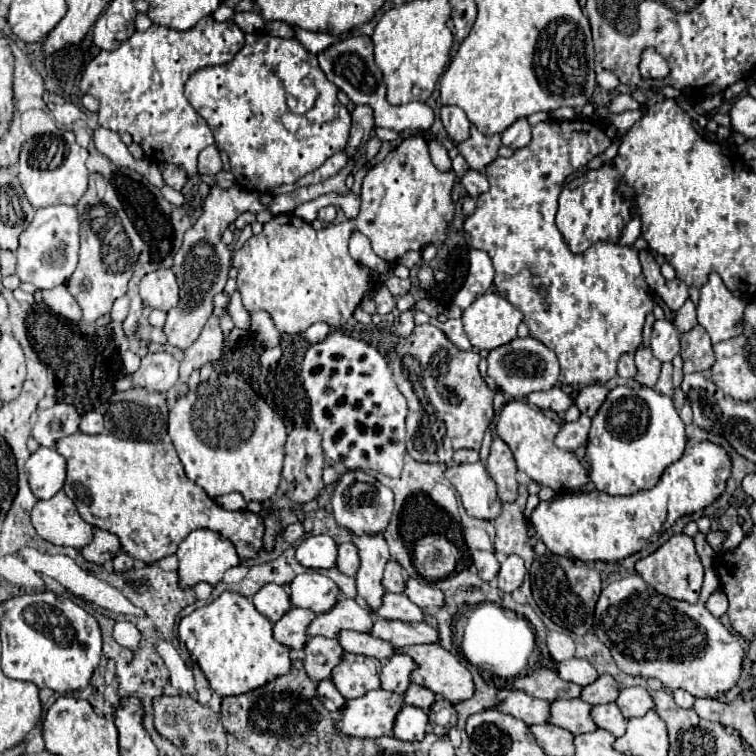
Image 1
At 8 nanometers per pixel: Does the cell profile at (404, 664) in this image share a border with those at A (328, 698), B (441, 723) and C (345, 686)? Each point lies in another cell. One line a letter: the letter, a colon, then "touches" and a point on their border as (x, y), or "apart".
A: apart
B: apart
C: touches (379, 675)

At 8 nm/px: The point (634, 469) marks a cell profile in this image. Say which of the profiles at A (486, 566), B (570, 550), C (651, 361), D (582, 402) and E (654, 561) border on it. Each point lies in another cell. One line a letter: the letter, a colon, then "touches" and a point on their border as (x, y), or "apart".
A: apart
B: touches (651, 486)
C: touches (644, 386)
D: touches (601, 404)
E: apart

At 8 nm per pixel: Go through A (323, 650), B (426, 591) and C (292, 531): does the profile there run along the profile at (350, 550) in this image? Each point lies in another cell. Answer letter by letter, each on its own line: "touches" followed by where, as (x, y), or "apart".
A: apart
B: apart
C: apart

